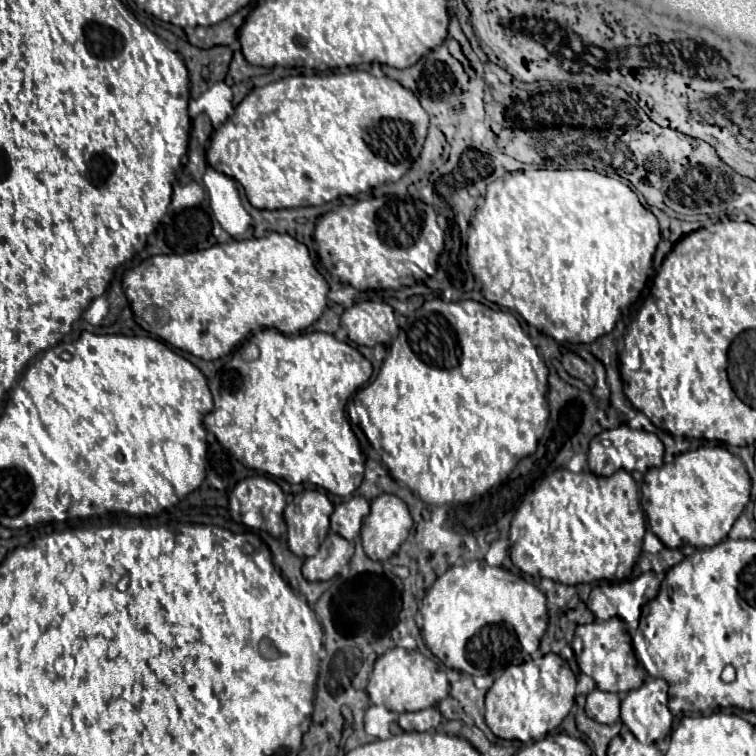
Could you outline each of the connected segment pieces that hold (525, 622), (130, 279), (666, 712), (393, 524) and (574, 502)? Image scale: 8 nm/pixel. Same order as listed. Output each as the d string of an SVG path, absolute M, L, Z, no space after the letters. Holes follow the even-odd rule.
M470 561L466 565L452 565L444 575L440 575L422 599L420 613L424 617L422 637L428 649L446 665L468 675L502 675L506 667L524 663L536 649L546 631L546 597L544 593L526 583L522 577L514 575L502 567L490 567L486 561Z
M272 233L262 239L230 239L228 243L184 255L148 257L124 275L124 293L136 323L172 347L206 361L228 355L248 337L248 333L260 327L274 327L282 333L296 333L310 327L326 309L328 289L326 279L316 271L310 259L308 247L282 233Z
M661 678L646 679L640 689L630 691L622 701L620 719L640 743L654 743L672 729L672 713L661 693L663 690L667 694L668 686ZM648 686L661 686L660 692L657 688L656 694L656 689Z
M386 493L376 497L360 531L366 555L374 561L390 559L408 539L410 527L412 517L400 497Z
M564 467L548 475L520 503L510 527L510 559L522 573L546 577L562 585L624 581L630 577L632 567L642 553L644 533L646 521L638 499L638 487L628 471L620 469L610 477L602 477L592 471L572 473Z

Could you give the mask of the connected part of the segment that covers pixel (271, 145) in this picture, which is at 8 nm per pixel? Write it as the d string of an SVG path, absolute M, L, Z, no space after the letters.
M366 71L310 75L310 77L298 75L298 77L284 77L280 81L268 83L268 85L258 87L252 93L248 93L244 97L244 101L236 107L232 119L228 123L224 123L224 127L220 127L220 131L214 131L206 159L212 169L216 169L228 177L234 177L244 187L248 201L258 209L308 207L308 205L322 205L322 203L328 203L332 199L344 195L358 195L358 193L364 193L364 191L369 191L376 185L382 185L388 181L398 181L410 169L410 165L420 157L426 133L428 133L428 115L420 107L420 101L416 99L416 95L412 95L412 91L408 91L406 87L402 87L400 83L396 83L390 77L374 77Z

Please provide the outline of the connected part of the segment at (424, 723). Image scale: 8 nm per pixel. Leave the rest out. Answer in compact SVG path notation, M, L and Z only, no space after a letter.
M436 707L422 709L416 713L402 713L398 719L398 725L404 731L432 731L438 729L440 723L442 723L442 715Z

